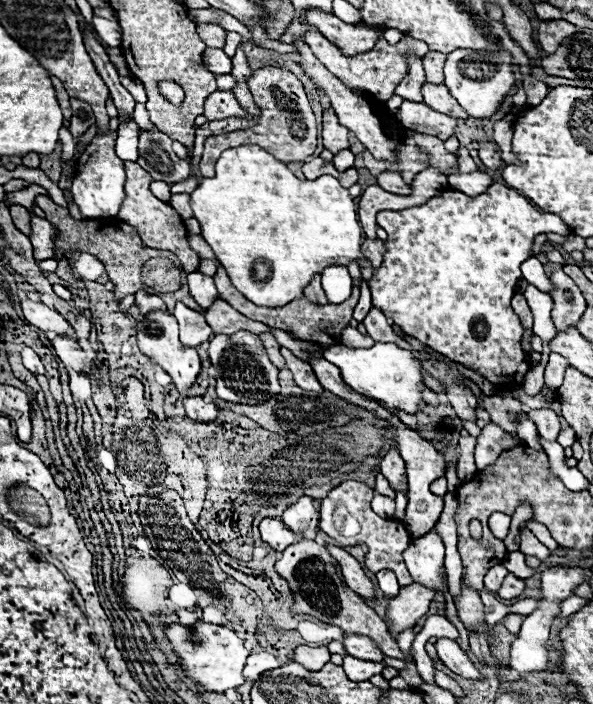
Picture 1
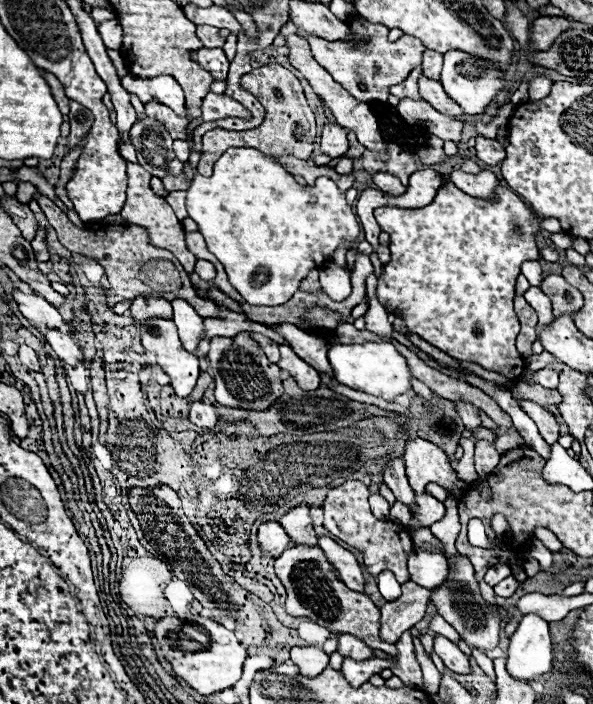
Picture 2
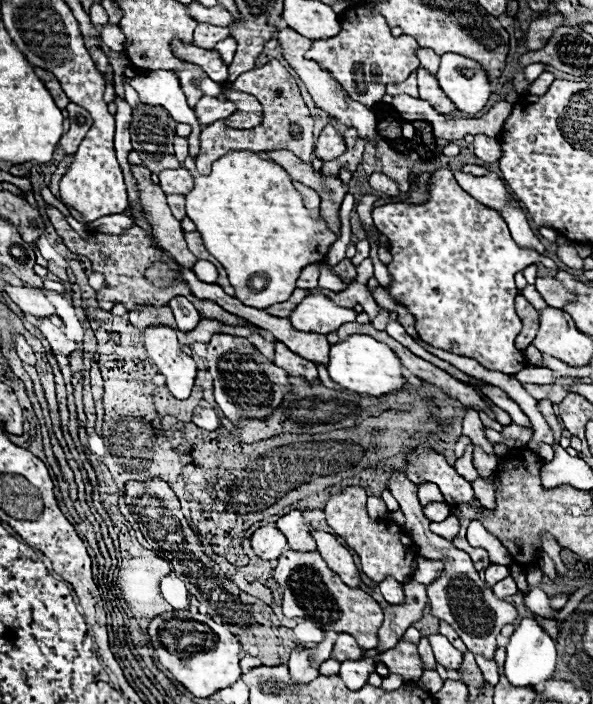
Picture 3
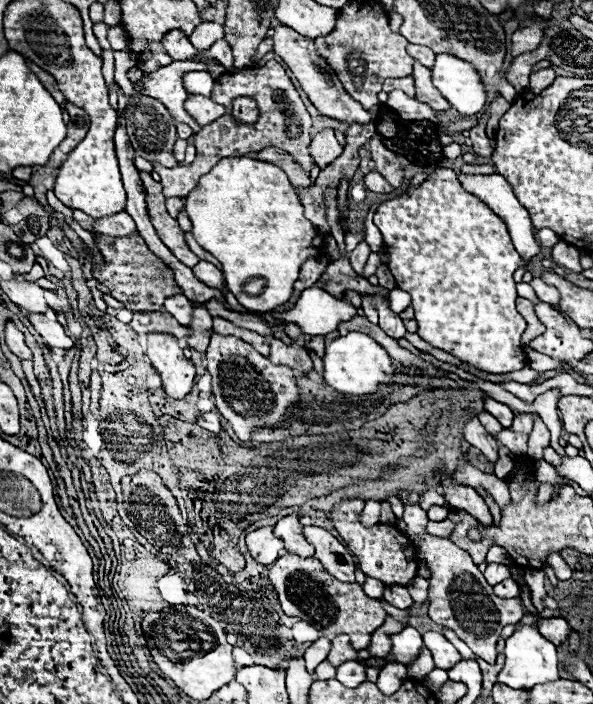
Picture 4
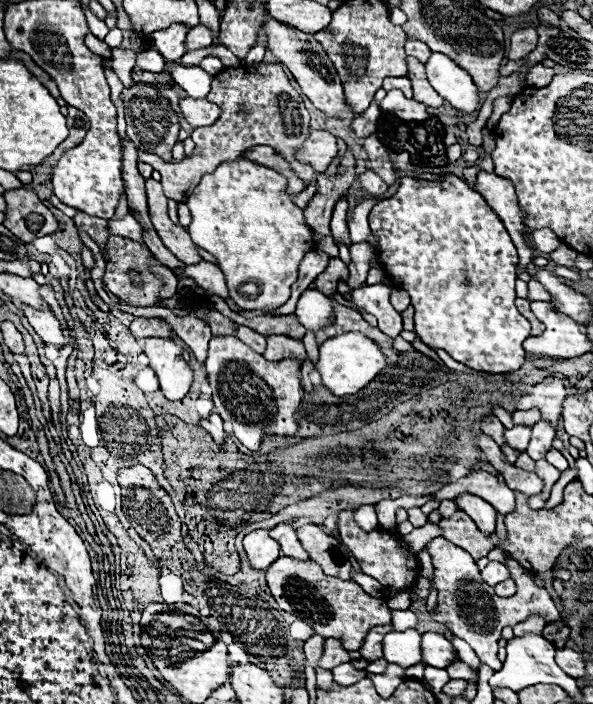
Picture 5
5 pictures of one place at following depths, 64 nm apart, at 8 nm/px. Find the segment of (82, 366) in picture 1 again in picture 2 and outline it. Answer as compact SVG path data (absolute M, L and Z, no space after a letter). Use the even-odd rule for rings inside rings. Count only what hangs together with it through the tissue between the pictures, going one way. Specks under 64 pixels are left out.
M48 328L46 332L46 340L48 344L52 346L52 350L56 352L56 356L68 364L76 364L76 358L78 358L78 346L74 344L74 340L66 334L62 334L60 330L56 328Z

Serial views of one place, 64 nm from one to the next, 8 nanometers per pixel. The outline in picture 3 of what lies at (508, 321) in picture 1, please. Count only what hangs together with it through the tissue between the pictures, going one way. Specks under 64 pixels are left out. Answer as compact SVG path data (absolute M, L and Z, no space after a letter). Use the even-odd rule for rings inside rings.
M446 168L432 172L428 180L428 200L424 204L390 202L378 206L372 212L372 220L374 226L388 238L388 250L394 258L388 264L394 280L388 292L394 298L404 296L404 306L414 314L418 336L424 342L446 352L472 358L494 372L516 374L528 366L524 352L514 344L522 330L522 322L514 310L514 298L518 296L514 274L538 260L547 268L557 268L552 259L532 250L520 250L500 212L468 196L454 180L452 170Z

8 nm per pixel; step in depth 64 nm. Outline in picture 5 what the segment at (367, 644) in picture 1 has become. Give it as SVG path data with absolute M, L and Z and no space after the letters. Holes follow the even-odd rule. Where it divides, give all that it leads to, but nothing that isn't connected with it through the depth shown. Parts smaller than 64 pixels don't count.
M328 638L328 640L324 642L322 658L318 660L318 664L316 664L316 666L324 668L324 670L330 670L330 668L334 668L336 664L350 662L350 660L352 660L352 658L350 658L348 650L344 650L344 648L342 648L340 640L332 640L332 638Z

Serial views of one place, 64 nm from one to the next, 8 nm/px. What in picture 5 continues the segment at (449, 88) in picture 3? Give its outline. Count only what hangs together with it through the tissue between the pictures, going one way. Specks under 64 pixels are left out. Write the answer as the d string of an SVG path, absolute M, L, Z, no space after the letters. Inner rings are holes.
M432 52L428 64L424 66L432 88L444 100L448 100L456 110L470 114L480 106L480 92L478 88L474 88L476 84L472 82L468 72L456 66L456 62L452 62L448 56L440 52Z

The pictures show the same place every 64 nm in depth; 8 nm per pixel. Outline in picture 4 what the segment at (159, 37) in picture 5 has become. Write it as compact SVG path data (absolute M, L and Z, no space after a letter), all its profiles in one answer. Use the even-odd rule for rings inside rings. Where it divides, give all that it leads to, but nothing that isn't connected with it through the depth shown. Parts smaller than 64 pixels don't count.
M180 30L166 32L164 34L164 40L162 40L162 46L164 46L166 54L172 60L190 60L198 52L194 46L186 46L186 36Z

